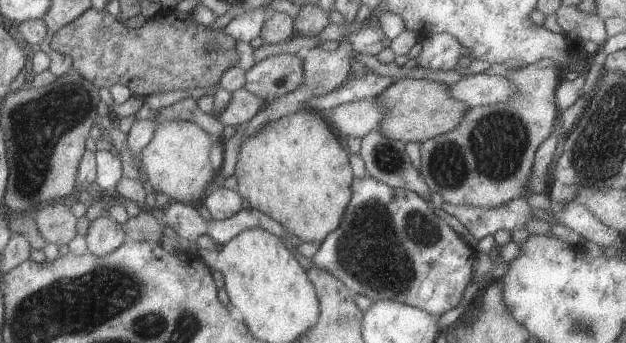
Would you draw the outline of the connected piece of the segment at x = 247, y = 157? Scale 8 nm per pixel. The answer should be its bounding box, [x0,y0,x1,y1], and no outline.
[234,108,354,242]

